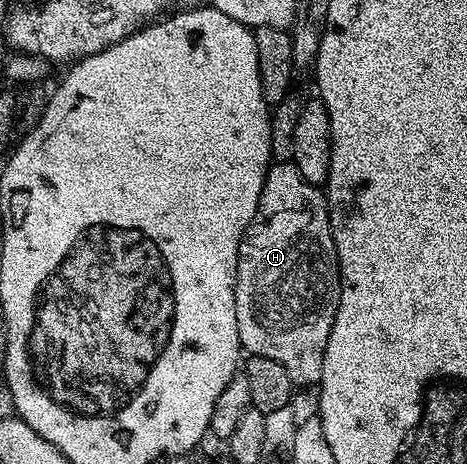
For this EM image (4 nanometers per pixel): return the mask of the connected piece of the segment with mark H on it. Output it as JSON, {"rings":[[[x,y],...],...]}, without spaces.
{"rings":[[[292,162],[286,164],[274,163],[269,169],[267,178],[263,182],[263,194],[259,194],[259,206],[255,210],[255,218],[249,223],[244,236],[241,237],[239,254],[237,255],[237,281],[235,282],[235,322],[239,330],[241,347],[246,353],[263,358],[271,358],[279,362],[293,379],[294,385],[320,385],[323,374],[323,354],[327,350],[327,338],[331,334],[331,326],[335,322],[335,314],[341,297],[341,267],[337,265],[337,251],[329,225],[329,201],[326,193],[318,185],[309,184],[299,174],[297,165]]]}

